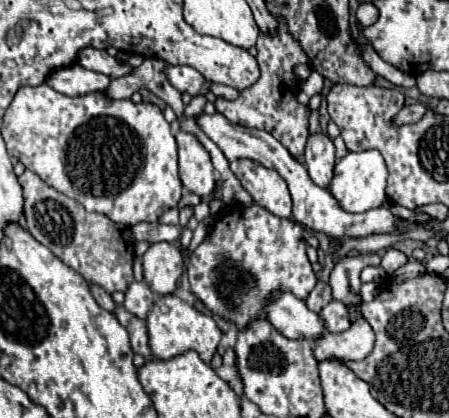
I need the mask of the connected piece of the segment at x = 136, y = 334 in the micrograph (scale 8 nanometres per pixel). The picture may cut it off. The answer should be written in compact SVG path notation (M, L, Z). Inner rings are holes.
M125 307L117 309L117 319L129 331L131 349L135 353L143 355L145 359L149 359L151 357L151 349L149 349L149 343L147 343L149 337L147 337L147 325L145 325L145 321L141 321L139 317L135 317L129 311L125 311Z

